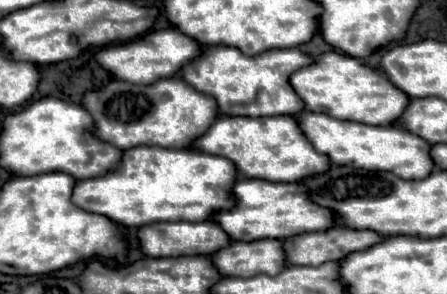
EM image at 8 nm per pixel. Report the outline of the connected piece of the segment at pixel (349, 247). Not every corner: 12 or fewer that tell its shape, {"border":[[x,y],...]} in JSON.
{"border":[[334,226],[284,242],[288,264],[320,266],[382,242]]}

